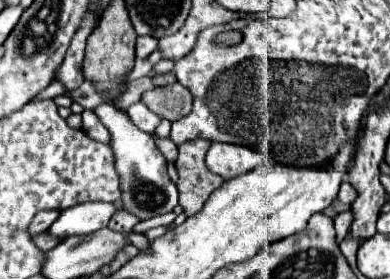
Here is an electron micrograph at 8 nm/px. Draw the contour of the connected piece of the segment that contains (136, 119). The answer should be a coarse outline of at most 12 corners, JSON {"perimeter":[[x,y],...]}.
{"perimeter":[[143,102],[127,110],[133,124],[153,132],[159,118]]}

